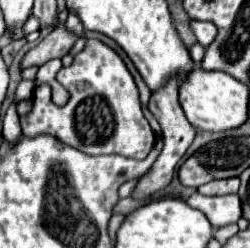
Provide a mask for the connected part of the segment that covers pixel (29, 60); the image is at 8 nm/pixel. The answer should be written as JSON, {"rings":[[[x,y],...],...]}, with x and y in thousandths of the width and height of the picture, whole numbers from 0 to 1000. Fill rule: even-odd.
{"rings":[[[252,105],[212,113],[204,137],[180,161],[164,161],[164,177],[148,177],[140,194],[124,194],[92,226],[84,282],[124,274],[124,266],[172,266],[204,234],[252,234],[276,210],[276,194],[292,185],[300,161],[308,153],[284,129],[268,129]]]}

